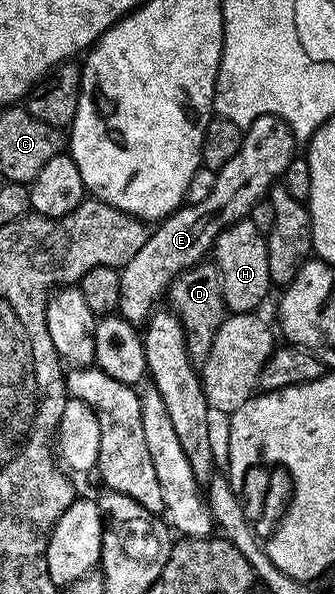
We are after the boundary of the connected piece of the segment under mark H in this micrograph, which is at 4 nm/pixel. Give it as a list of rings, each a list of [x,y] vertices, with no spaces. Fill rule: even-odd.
[[[251,218],[234,222],[222,234],[218,234],[214,249],[214,263],[222,278],[222,290],[225,309],[238,313],[256,312],[265,300],[268,290],[273,287],[270,278],[270,261],[266,258],[268,242],[265,233],[254,226]]]

